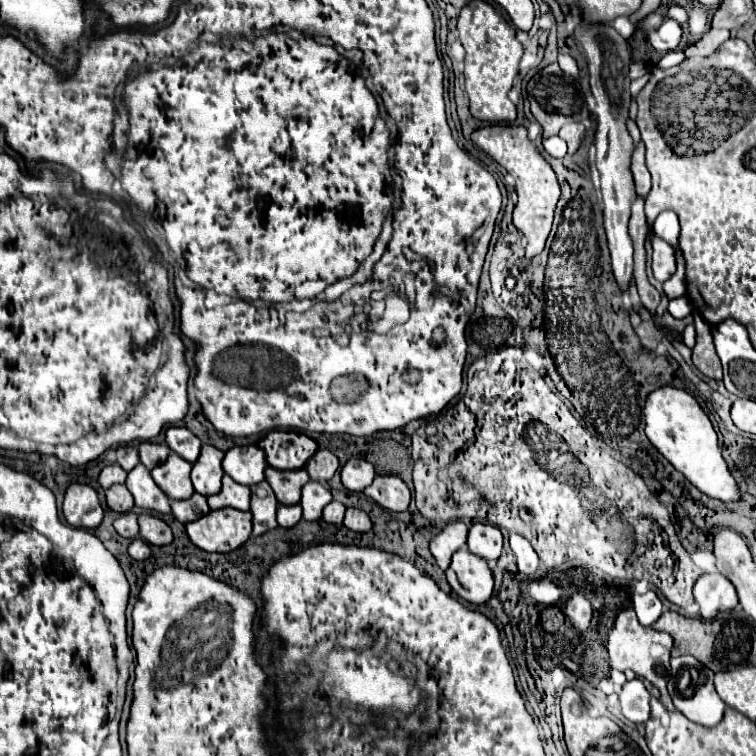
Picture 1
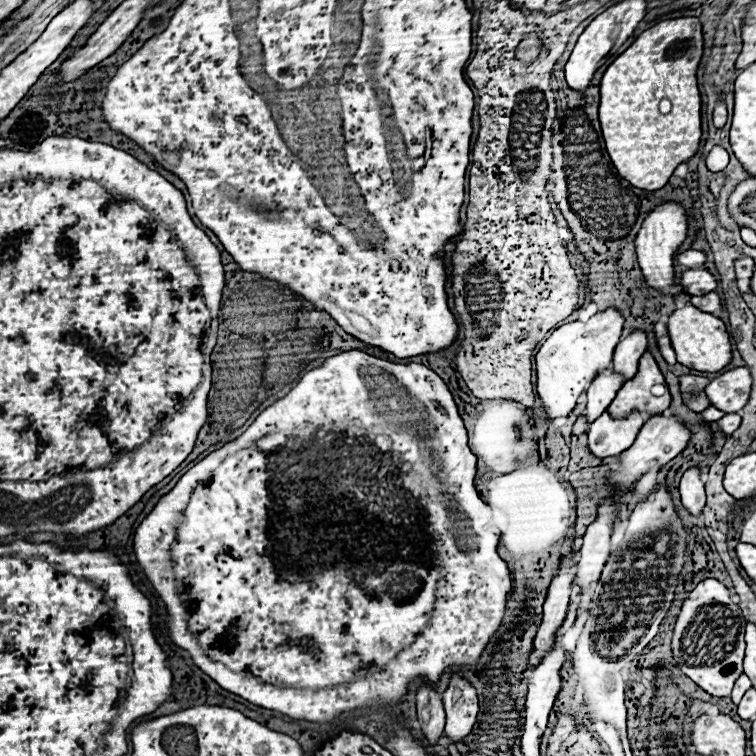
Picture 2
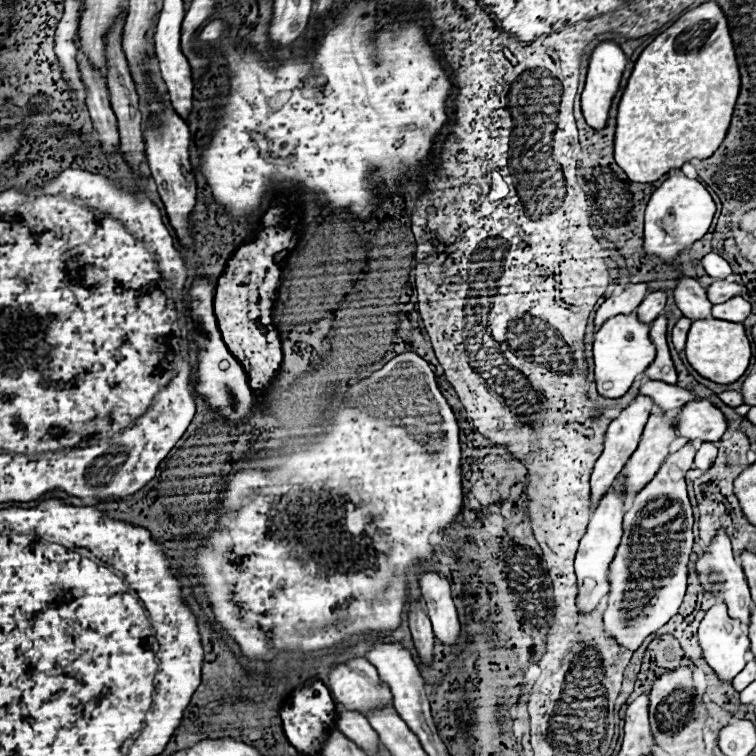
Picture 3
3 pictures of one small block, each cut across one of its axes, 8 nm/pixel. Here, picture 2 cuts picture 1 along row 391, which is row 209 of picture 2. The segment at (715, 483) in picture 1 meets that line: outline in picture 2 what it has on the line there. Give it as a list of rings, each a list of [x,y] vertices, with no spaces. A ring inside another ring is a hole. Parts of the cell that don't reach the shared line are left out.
[[[666,202],[658,208],[654,208],[644,224],[642,230],[636,236],[636,254],[638,254],[638,262],[642,268],[642,274],[646,278],[646,282],[656,288],[662,290],[664,294],[684,294],[682,286],[676,284],[676,274],[674,274],[674,256],[678,246],[686,240],[686,232],[688,232],[688,220],[686,220],[686,210],[676,204],[676,202]]]

